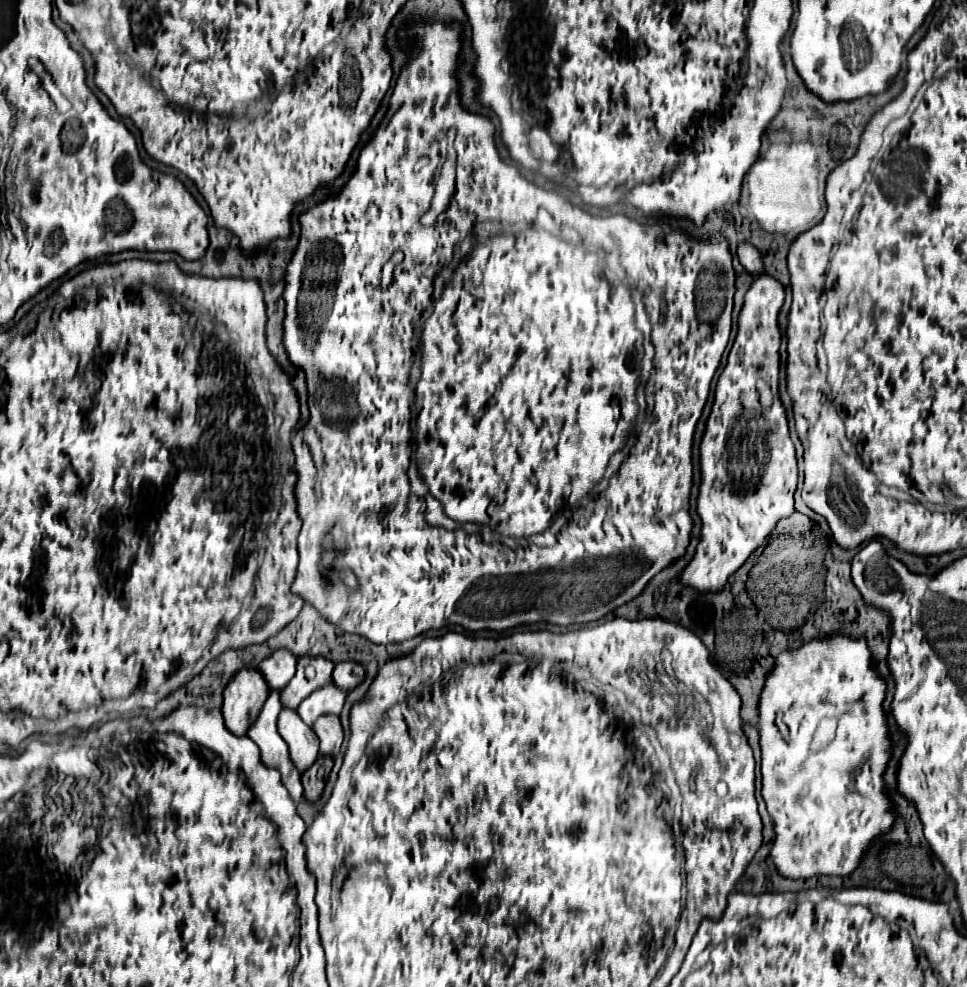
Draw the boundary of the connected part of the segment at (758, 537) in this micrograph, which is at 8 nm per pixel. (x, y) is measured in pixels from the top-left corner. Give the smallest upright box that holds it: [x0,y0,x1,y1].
[678,273,798,591]

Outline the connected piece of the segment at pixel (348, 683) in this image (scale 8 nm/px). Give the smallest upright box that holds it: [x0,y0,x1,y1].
[332,661,366,693]

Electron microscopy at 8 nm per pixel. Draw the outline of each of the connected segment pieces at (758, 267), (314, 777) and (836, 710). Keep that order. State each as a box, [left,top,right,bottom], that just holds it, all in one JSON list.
[[738,241,762,275],[302,755,332,803],[760,635,894,877]]

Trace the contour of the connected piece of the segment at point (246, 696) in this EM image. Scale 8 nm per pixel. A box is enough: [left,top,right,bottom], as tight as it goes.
[222,669,270,735]

